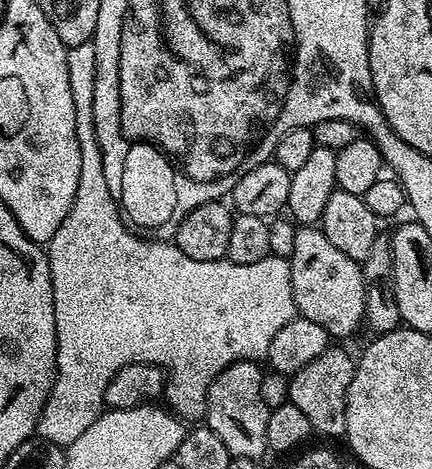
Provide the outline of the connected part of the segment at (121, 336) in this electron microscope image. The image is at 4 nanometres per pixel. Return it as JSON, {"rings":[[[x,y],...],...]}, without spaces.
{"rings":[[[89,41],[82,45],[74,45],[68,48],[66,57],[66,69],[70,72],[70,93],[74,97],[74,125],[78,137],[78,149],[82,149],[82,165],[78,172],[78,193],[74,193],[74,205],[70,205],[70,213],[66,213],[66,221],[62,221],[58,233],[54,233],[52,240],[46,245],[48,264],[50,265],[50,277],[52,278],[52,292],[54,293],[54,321],[56,322],[56,380],[52,386],[50,397],[40,414],[40,420],[36,426],[36,435],[41,439],[56,443],[59,447],[68,448],[106,409],[104,398],[110,381],[122,369],[131,363],[152,363],[155,367],[164,368],[166,386],[163,398],[168,399],[167,406],[172,414],[179,415],[185,421],[191,421],[205,414],[208,402],[208,390],[210,385],[228,368],[229,362],[267,360],[270,341],[274,341],[274,333],[286,325],[286,321],[297,318],[298,312],[294,305],[294,293],[292,292],[292,265],[291,262],[277,255],[267,255],[262,261],[254,261],[254,265],[238,265],[228,258],[215,259],[214,261],[194,261],[194,257],[186,257],[182,249],[178,249],[175,242],[159,243],[156,239],[139,239],[130,230],[121,210],[116,206],[114,197],[110,193],[110,185],[106,185],[106,173],[102,169],[102,153],[96,140],[96,126],[94,125],[94,81],[96,80],[96,44]]]}

